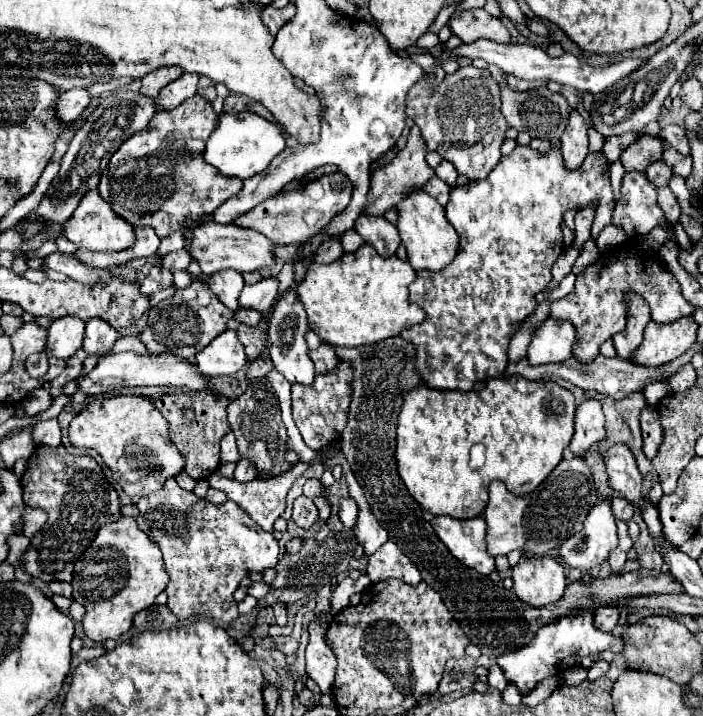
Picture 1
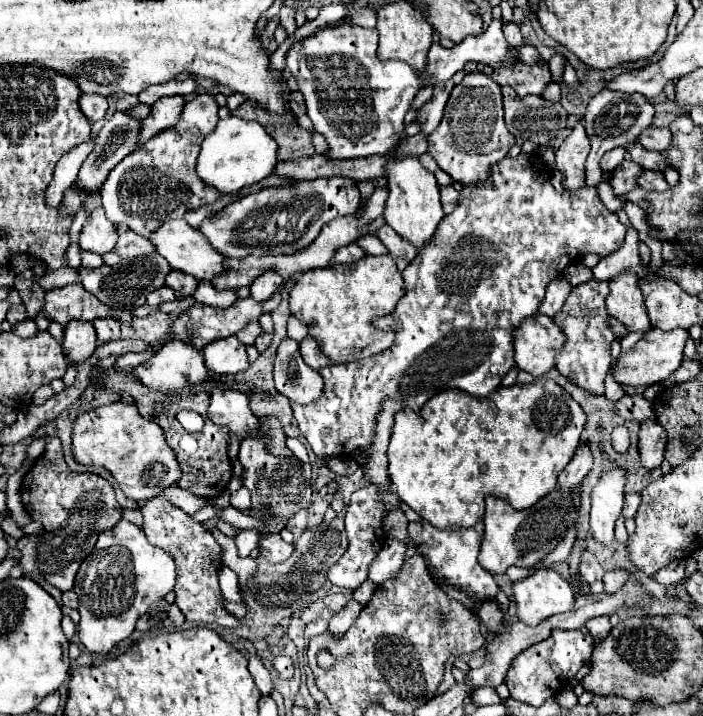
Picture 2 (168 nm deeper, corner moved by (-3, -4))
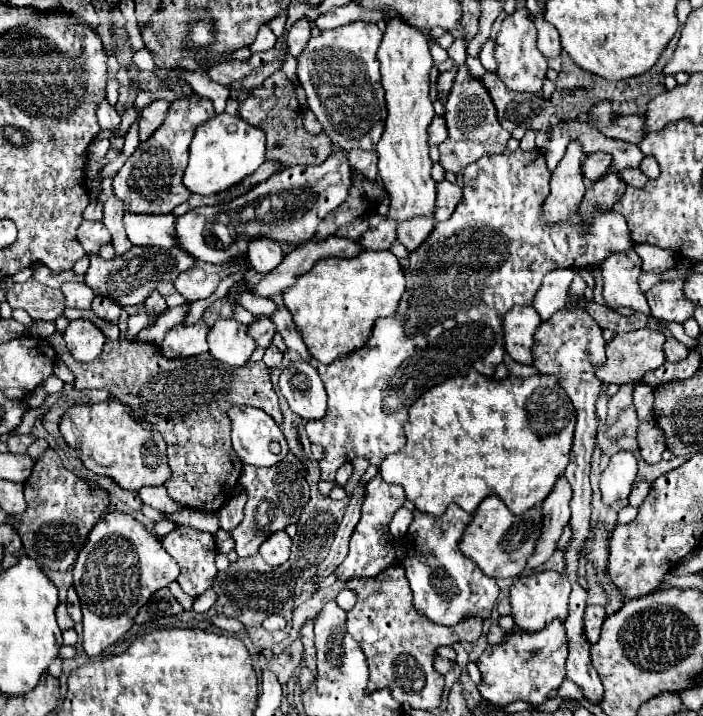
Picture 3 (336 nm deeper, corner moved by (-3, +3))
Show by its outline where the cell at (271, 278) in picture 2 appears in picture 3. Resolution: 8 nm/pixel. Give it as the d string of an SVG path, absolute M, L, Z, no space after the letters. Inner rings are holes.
M252 240L248 244L250 266L260 274L274 270L282 262L282 258L284 258L282 246L274 244L274 240Z

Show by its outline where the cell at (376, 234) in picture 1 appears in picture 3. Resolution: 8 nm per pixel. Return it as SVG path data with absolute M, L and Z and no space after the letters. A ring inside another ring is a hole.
M406 220L406 224L398 224L398 228L396 228L398 242L402 242L408 252L414 252L414 248L418 248L418 244L422 244L422 240L426 240L426 236L434 228L434 224L436 224L436 220Z

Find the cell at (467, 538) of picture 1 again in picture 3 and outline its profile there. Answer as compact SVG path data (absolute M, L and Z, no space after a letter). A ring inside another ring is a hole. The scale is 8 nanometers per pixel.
M452 504L444 516L430 516L414 510L414 520L404 536L406 560L404 570L414 594L414 608L428 620L444 626L454 626L466 616L488 618L500 594L494 578L480 572L480 568L458 550L458 542L472 522L472 514Z

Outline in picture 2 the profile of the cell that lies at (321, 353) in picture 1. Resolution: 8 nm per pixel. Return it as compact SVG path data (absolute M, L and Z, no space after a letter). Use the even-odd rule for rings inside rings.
M310 335L300 341L300 355L302 355L304 363L310 365L314 371L318 371L320 367L324 367L324 365L330 363L330 361L326 359L326 355L322 355L318 343L316 343Z

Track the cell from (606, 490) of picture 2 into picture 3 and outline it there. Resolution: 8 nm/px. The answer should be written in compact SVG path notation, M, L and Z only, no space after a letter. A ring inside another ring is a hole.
M618 452L610 458L610 464L600 476L602 504L610 506L616 500L624 500L630 494L630 488L636 478L636 458L632 452Z

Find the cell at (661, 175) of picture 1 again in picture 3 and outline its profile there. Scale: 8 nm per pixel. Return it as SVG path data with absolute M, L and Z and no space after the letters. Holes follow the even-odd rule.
M626 168L626 170L620 172L620 176L622 176L622 180L624 180L626 184L630 184L630 186L634 186L634 188L642 188L642 186L646 186L646 182L648 182L648 176L646 176L640 168Z

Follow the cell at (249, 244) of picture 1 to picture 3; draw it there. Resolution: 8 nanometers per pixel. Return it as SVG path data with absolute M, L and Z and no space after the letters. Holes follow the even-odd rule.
M126 212L124 228L134 246L156 246L156 248L164 248L164 250L178 246L174 214L134 216L134 214Z

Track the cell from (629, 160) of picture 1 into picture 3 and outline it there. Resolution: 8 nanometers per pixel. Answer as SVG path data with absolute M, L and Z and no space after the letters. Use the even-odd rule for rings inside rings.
M616 172L606 174L586 190L582 204L586 204L586 208L590 208L590 204L602 204L602 208L612 208L618 196L622 196L624 188L626 184L618 178Z

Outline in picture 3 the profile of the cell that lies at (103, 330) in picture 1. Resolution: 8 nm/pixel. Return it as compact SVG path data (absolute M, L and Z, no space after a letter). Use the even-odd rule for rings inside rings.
M96 296L92 302L92 310L96 312L98 318L106 320L106 322L118 322L122 308L118 304L114 304L112 300L104 298L104 296Z

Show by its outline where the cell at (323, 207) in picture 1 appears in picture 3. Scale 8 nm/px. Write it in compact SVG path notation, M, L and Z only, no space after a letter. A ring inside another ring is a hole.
M330 154L328 160L318 166L284 168L282 172L278 172L278 176L270 176L270 180L256 184L256 188L248 190L244 196L238 196L218 206L200 206L188 210L176 222L178 244L182 244L182 248L192 256L196 256L198 260L206 260L212 264L222 264L230 256L246 254L248 242L252 238L270 238L276 240L278 244L288 244L290 248L306 244L314 236L318 224L346 200L346 196L350 194L350 186L352 186L352 168L342 154Z

